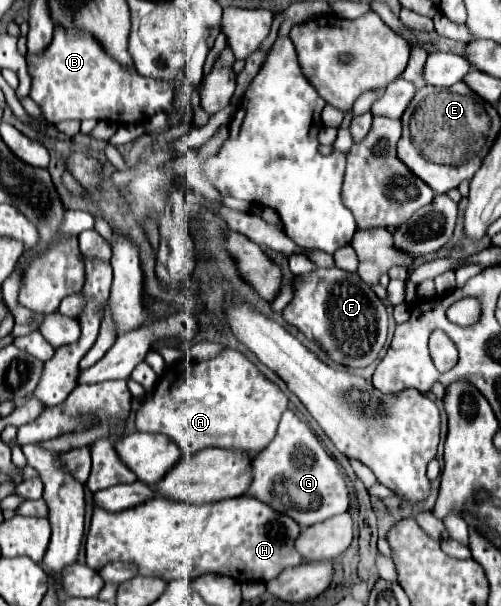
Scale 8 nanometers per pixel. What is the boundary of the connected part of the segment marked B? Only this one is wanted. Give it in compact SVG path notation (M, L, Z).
M56 26L46 50L26 54L28 74L32 78L30 98L40 106L50 124L62 120L110 120L142 122L158 112L168 112L176 104L178 82L140 76L116 62L96 38L76 28Z

